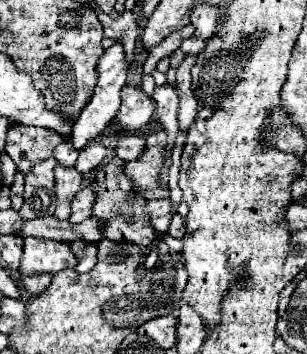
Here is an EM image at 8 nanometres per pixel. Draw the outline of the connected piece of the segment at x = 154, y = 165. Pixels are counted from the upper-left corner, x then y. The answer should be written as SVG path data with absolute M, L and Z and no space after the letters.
M158 131L146 137L146 147L142 155L134 161L124 163L124 175L132 183L132 189L144 199L166 199L168 191L158 187L158 173L164 159L166 133Z

